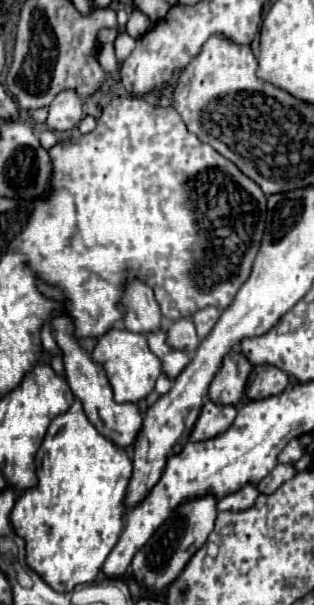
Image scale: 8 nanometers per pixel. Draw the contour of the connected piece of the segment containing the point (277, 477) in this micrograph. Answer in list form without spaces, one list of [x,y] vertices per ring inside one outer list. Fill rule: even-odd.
[[[277,464],[259,484],[257,484],[257,488],[259,488],[259,492],[275,492],[283,482],[287,482],[287,480],[291,480],[293,476],[297,474],[297,470],[295,470],[295,466],[293,464]]]

